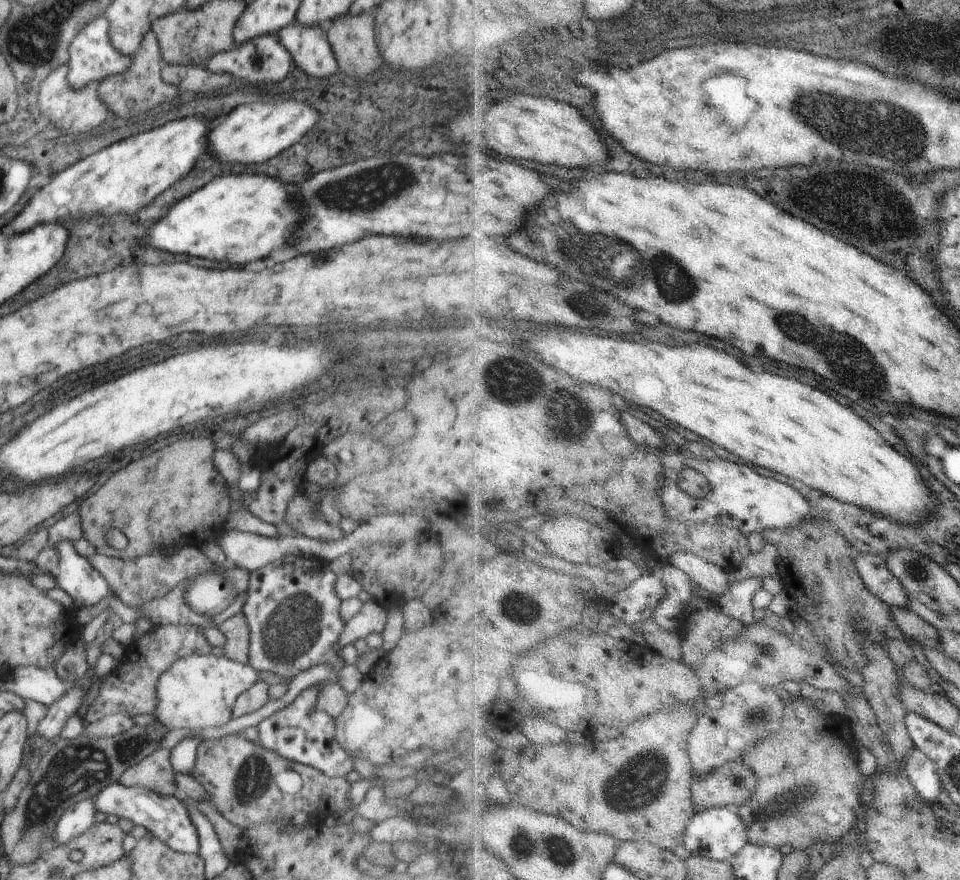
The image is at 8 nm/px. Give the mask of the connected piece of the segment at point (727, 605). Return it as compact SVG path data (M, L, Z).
M752 577L744 583L736 583L732 591L720 598L723 611L744 621L746 626L753 625L755 598L763 588L764 577Z

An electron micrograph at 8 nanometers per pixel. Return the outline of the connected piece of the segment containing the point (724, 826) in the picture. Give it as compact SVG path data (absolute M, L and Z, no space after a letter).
M711 807L703 808L702 812L695 815L685 837L684 846L693 855L705 856L722 862L728 858L737 857L748 846L748 842L750 842L748 826L744 824L744 820L736 810L729 807Z

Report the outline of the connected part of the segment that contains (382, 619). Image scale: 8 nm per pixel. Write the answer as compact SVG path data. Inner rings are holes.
M374 599L365 602L362 610L344 624L343 632L336 644L337 652L338 648L355 644L356 640L365 639L368 634L374 634L374 632L381 634L387 621L388 611L384 606L380 606Z

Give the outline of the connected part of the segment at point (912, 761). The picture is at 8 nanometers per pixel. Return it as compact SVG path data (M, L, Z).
M915 746L905 758L905 768L921 796L930 802L937 802L941 789L937 764Z

